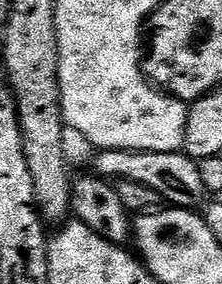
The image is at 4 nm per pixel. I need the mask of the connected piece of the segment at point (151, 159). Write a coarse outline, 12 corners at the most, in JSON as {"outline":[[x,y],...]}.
{"outline":[[104,149],[94,172],[157,191],[171,207],[204,204],[199,162],[182,151]]}

